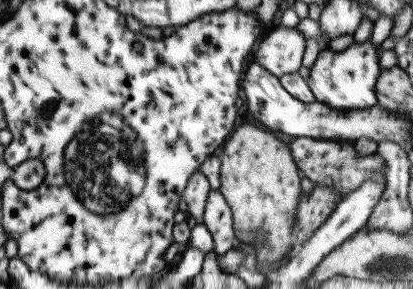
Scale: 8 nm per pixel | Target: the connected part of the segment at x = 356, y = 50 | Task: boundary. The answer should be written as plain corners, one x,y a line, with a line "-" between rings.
369,41
349,45
344,51
335,52
330,49
320,51
309,68
307,85
314,99
329,105
335,111
359,111
377,104
375,99
375,83
379,72
378,46

